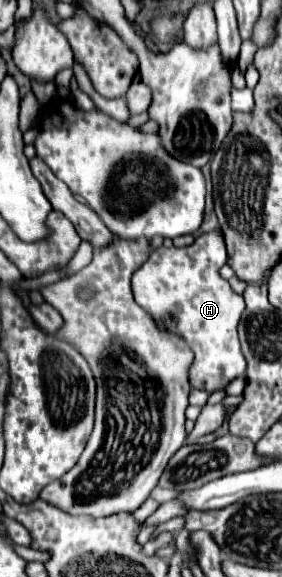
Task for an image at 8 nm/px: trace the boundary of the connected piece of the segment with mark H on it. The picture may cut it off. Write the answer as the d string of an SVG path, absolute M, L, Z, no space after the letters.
M210 230L194 240L194 244L186 248L156 248L148 262L142 264L134 276L132 276L132 292L136 302L150 314L154 314L154 320L158 326L172 330L180 334L188 346L194 352L194 364L190 368L190 384L192 388L200 388L206 392L222 390L226 388L234 378L242 376L246 372L246 360L240 352L240 342L238 342L238 320L240 314L244 312L244 298L236 294L228 280L224 280L218 270L226 264L226 246L224 246L224 236L218 230Z

